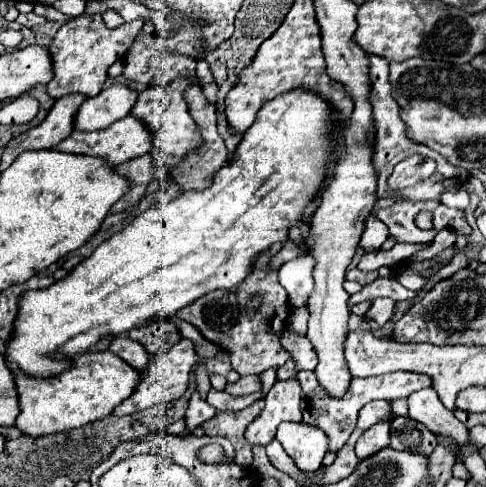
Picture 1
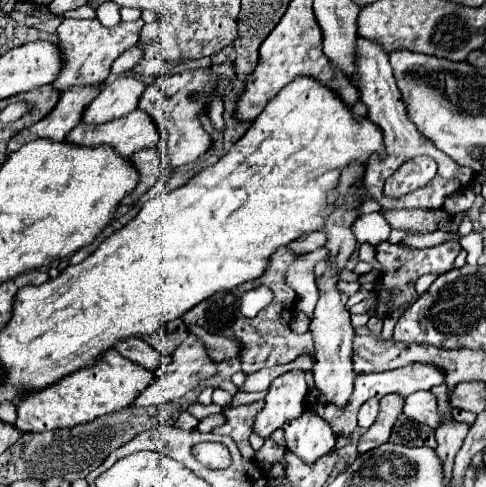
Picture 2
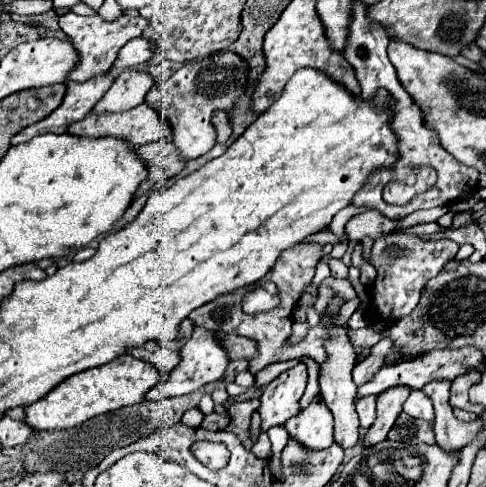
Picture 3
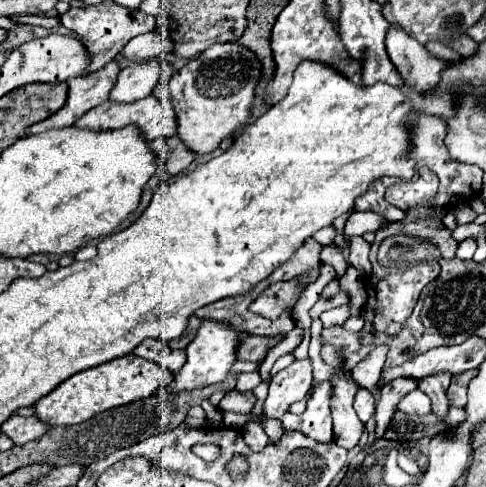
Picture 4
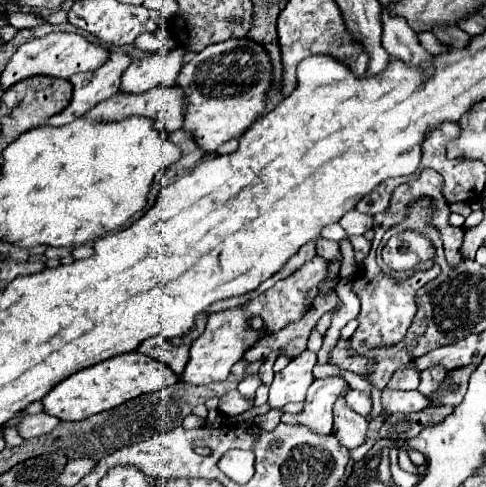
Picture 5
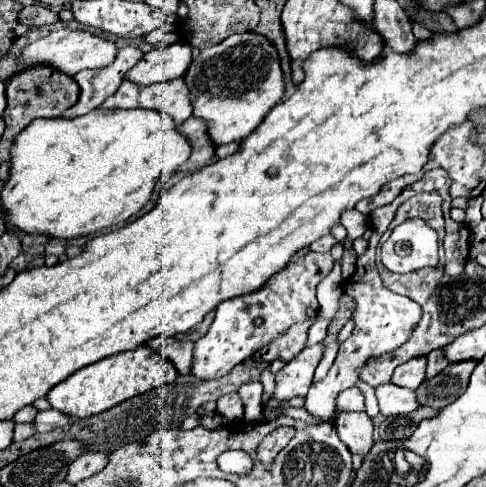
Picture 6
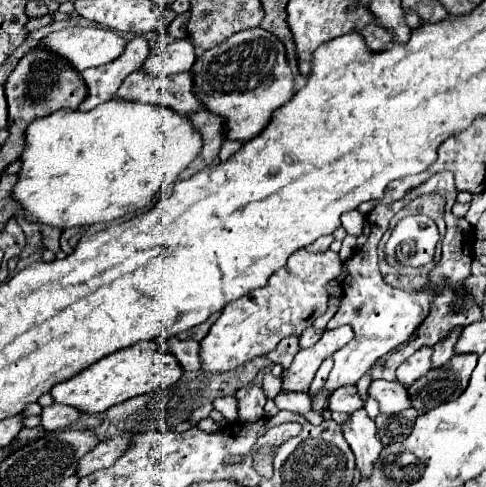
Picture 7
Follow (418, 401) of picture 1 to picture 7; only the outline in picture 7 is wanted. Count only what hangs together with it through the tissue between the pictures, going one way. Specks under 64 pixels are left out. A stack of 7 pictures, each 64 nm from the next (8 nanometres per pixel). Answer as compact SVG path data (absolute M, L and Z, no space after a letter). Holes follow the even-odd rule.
M374 380L368 388L368 394L374 400L378 400L380 412L384 412L384 414L398 414L398 412L412 406L408 390L402 384L396 384L396 382Z

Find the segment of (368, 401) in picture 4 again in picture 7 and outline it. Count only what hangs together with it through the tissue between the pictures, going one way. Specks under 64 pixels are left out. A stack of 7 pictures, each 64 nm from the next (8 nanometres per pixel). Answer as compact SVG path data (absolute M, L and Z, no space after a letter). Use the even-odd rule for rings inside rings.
M348 386L348 388L338 388L332 396L330 396L330 410L336 410L336 412L356 412L364 406L356 386Z

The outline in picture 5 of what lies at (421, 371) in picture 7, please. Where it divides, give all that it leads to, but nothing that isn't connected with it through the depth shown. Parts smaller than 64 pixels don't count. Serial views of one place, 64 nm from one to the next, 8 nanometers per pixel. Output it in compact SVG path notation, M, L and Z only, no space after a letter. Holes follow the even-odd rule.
M402 366L400 370L394 372L394 376L390 378L386 388L390 388L390 390L416 390L418 382L420 382L420 374L412 372L412 368Z

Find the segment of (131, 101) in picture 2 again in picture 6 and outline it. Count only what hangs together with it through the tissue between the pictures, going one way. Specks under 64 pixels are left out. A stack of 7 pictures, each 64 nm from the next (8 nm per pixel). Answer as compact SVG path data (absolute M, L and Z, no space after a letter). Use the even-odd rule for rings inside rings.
M176 42L168 48L154 48L152 52L144 54L140 64L132 66L132 70L126 72L126 80L138 86L170 82L184 76L188 62L192 62L192 50L184 42Z

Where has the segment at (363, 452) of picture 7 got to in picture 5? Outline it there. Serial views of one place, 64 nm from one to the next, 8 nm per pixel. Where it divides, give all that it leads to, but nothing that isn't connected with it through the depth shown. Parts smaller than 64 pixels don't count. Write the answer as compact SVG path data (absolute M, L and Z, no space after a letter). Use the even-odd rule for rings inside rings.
M344 388L340 398L334 404L334 436L338 442L346 448L358 448L366 440L366 430L368 430L368 420L360 418L344 400L346 392L350 388Z

